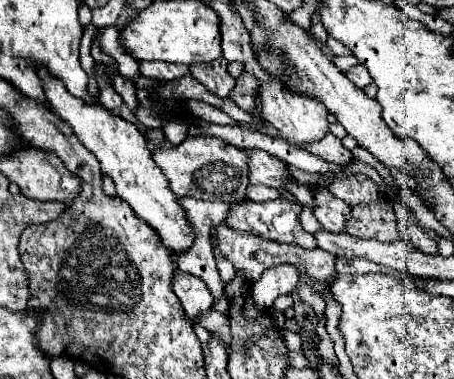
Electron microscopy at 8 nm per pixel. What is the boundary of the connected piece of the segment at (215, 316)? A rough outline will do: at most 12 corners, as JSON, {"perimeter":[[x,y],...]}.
{"perimeter":[[210,309],[199,318],[200,325],[222,337],[230,353],[232,331],[226,315]]}

